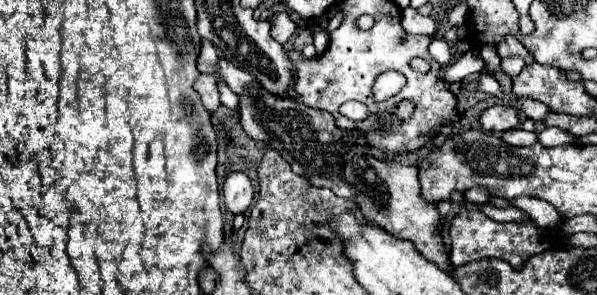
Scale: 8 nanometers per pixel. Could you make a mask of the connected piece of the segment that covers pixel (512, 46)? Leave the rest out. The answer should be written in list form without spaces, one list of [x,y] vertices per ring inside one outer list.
[[[505,37],[499,45],[499,57],[513,57],[513,55],[519,55],[523,57],[523,61],[529,65],[529,63],[535,63],[535,57],[531,53],[527,53],[527,49],[515,39],[515,37]]]

